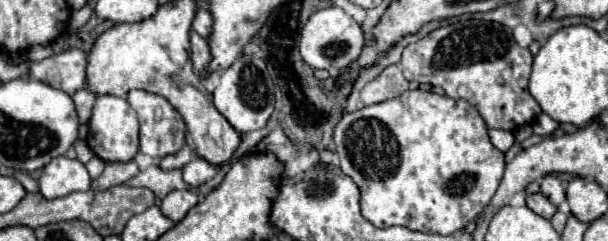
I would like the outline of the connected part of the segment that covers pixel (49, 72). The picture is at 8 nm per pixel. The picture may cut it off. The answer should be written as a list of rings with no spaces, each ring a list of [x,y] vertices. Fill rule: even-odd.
[[[70,49],[30,63],[30,77],[72,95],[86,85],[86,53]]]

